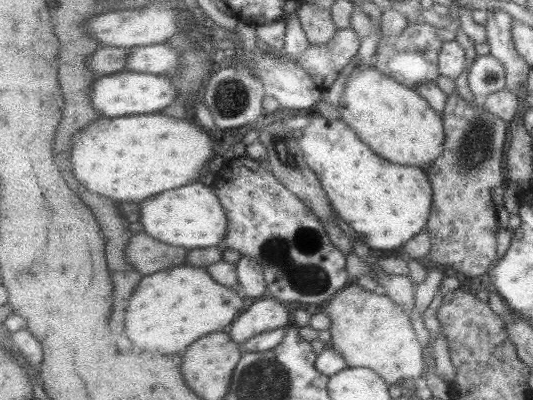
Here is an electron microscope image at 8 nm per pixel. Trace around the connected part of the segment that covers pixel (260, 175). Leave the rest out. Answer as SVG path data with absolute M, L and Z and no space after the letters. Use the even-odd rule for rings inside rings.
M249 156L224 160L221 169L214 173L211 188L219 197L227 215L227 248L259 262L267 285L267 296L290 305L303 303L319 306L323 302L329 302L347 284L349 276L345 267L346 255L333 245L323 222L312 214L303 200L293 195L270 172L267 165L261 165Z

